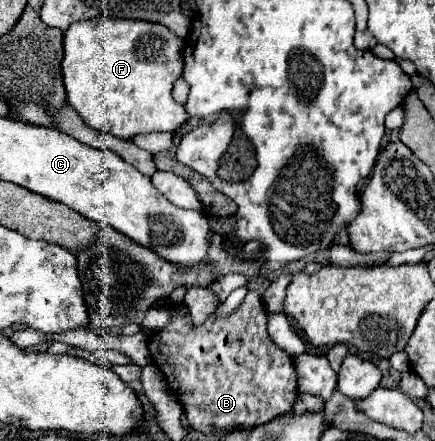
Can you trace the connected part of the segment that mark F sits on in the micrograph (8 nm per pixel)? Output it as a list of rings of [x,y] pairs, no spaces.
[[[91,18],[69,26],[63,40],[63,82],[67,90],[67,102],[79,112],[79,116],[93,128],[115,134],[117,138],[133,138],[147,132],[173,132],[187,122],[189,114],[183,104],[177,104],[171,96],[177,74],[183,72],[181,56],[183,40],[165,28],[147,20],[123,20],[123,18]]]

